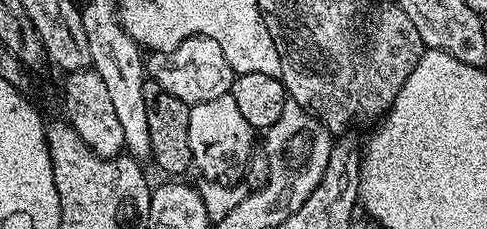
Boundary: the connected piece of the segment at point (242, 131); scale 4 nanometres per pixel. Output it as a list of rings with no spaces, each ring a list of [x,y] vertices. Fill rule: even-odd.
[[[228,93],[216,96],[216,100],[204,100],[190,107],[188,116],[188,144],[192,148],[193,165],[198,166],[201,177],[206,180],[226,180],[250,158],[254,150],[256,131],[244,120],[236,100]]]

